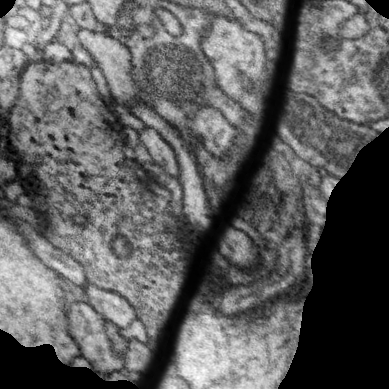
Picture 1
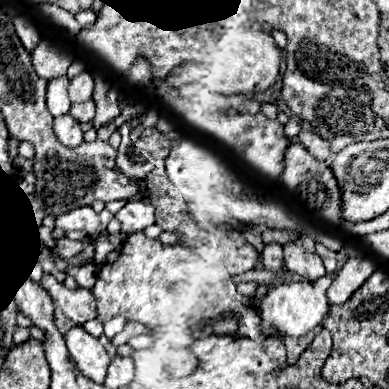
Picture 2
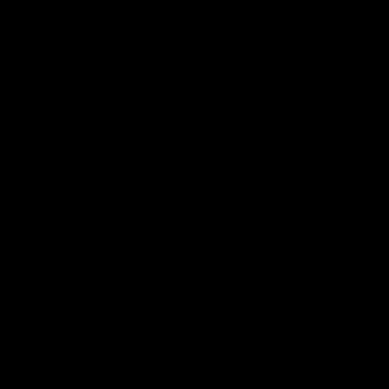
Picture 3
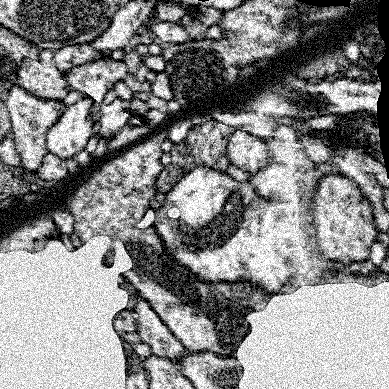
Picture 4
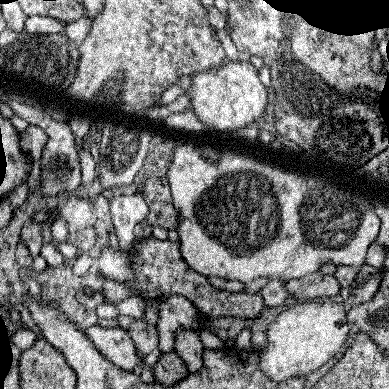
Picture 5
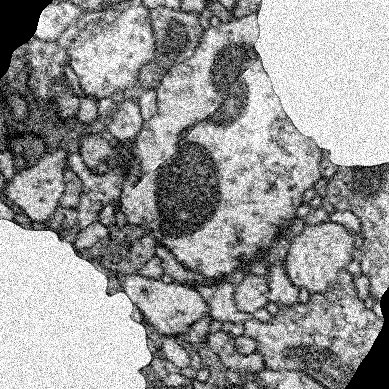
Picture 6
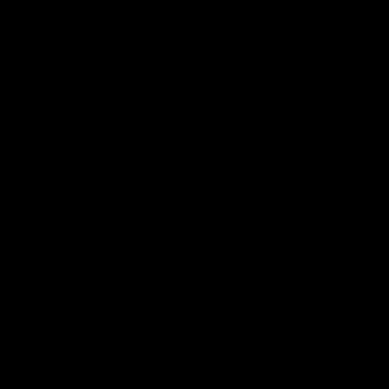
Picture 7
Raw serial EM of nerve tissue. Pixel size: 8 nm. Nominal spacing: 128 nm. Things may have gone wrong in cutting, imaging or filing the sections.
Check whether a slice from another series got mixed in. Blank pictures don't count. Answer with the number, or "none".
1

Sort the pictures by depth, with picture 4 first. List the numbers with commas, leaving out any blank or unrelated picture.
4, 2, 5, 6

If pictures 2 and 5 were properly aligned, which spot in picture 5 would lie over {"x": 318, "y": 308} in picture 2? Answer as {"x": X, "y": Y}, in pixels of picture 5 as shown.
{"x": 345, "y": 314}

